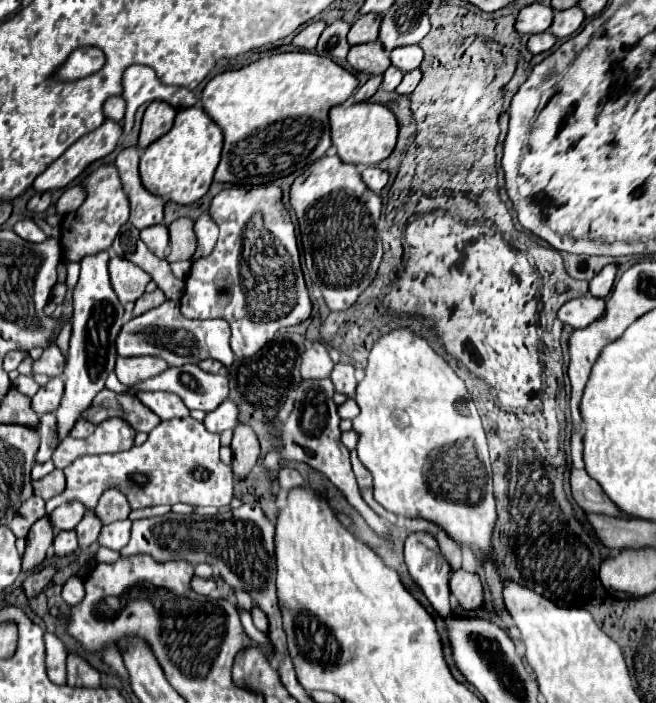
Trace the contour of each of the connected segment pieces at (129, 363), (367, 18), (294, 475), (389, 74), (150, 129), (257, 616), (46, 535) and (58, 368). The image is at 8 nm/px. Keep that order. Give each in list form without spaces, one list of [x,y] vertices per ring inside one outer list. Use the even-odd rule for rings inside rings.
[[[119,356],[117,366],[115,366],[115,374],[117,374],[121,384],[133,386],[133,384],[137,384],[141,380],[157,376],[165,368],[167,368],[165,360],[155,358],[155,356],[135,356],[135,358]]]
[[[363,14],[355,20],[355,24],[351,26],[347,40],[351,46],[355,44],[365,44],[365,42],[373,42],[379,36],[379,24],[381,24],[381,16],[379,14]]]
[[[281,468],[279,470],[279,484],[281,484],[281,488],[295,488],[295,486],[303,486],[305,480],[295,468]]]
[[[389,66],[385,72],[383,72],[383,82],[381,82],[381,88],[383,90],[395,90],[399,86],[399,82],[403,80],[403,72],[399,68],[393,68]]]
[[[151,102],[145,110],[143,124],[141,124],[141,134],[139,134],[139,148],[147,148],[151,142],[161,138],[169,128],[173,126],[177,110],[169,106],[167,102]]]
[[[253,604],[253,608],[251,608],[251,616],[253,616],[253,624],[257,626],[257,630],[267,632],[267,628],[269,628],[267,616],[261,612],[261,608],[257,608],[257,604]]]
[[[47,516],[33,524],[33,528],[27,534],[27,548],[23,554],[23,572],[31,572],[45,560],[47,550],[53,542],[53,536],[55,536],[55,532],[53,532],[53,528],[49,528]]]
[[[51,342],[51,346],[43,352],[43,356],[33,364],[33,374],[47,374],[49,378],[59,376],[65,368],[65,356],[61,354],[57,342]]]

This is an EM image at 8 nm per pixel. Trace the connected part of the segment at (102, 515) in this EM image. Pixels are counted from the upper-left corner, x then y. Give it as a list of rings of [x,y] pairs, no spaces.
[[[107,490],[97,508],[95,508],[95,514],[97,518],[103,522],[103,524],[111,524],[111,522],[117,522],[117,520],[125,520],[129,516],[131,508],[129,508],[129,502],[125,500],[125,496],[117,490]]]

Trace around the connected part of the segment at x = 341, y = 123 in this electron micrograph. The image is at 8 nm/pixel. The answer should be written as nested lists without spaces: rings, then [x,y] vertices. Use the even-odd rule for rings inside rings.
[[[359,102],[351,106],[341,104],[341,106],[331,108],[329,120],[331,120],[331,140],[333,140],[333,146],[337,148],[337,156],[343,162],[377,166],[395,148],[397,132],[399,132],[397,118],[383,104],[373,104],[373,102]]]

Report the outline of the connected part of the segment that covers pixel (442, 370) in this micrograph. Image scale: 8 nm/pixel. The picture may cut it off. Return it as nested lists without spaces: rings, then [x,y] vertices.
[[[395,328],[387,334],[383,334],[371,354],[369,354],[369,362],[365,368],[365,378],[357,384],[355,390],[355,402],[361,408],[361,414],[353,420],[353,430],[359,434],[359,442],[357,442],[357,454],[359,460],[369,468],[369,472],[373,474],[373,484],[375,484],[375,500],[387,508],[389,512],[397,514],[397,516],[421,516],[425,520],[437,522],[455,542],[459,544],[469,544],[469,546],[479,546],[479,550],[483,554],[491,552],[491,534],[493,534],[493,524],[497,522],[497,512],[495,512],[495,498],[493,498],[493,482],[491,482],[491,464],[489,464],[489,450],[487,450],[487,438],[485,438],[485,430],[481,424],[481,416],[475,408],[475,402],[471,398],[471,394],[467,392],[465,382],[455,374],[455,370],[449,366],[449,362],[437,354],[431,344],[415,334],[411,328]]]

